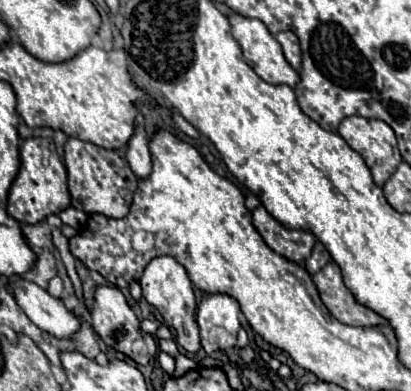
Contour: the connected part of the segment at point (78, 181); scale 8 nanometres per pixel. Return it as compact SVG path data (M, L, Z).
M68 137L64 145L64 163L68 169L68 189L72 195L72 207L84 213L98 213L108 219L124 219L130 211L138 179L128 165L128 159L116 151L102 149L98 145Z

